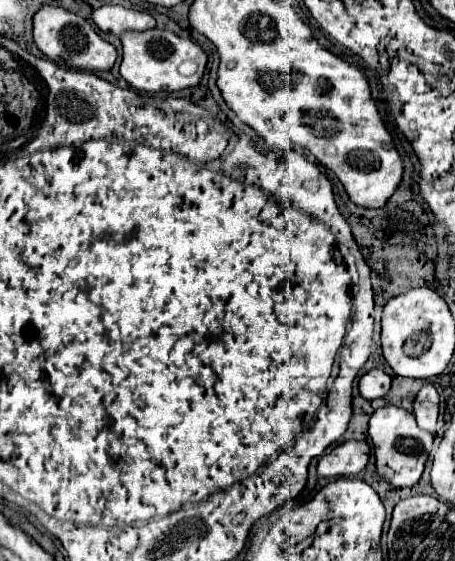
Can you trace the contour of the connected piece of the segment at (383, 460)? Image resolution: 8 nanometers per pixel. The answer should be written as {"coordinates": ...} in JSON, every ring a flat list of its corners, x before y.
{"coordinates":[[379,407,369,421,369,437,375,445,377,473,393,487,413,487,425,469,425,463,433,449,433,435,423,431,415,423,415,415,401,407]]}

